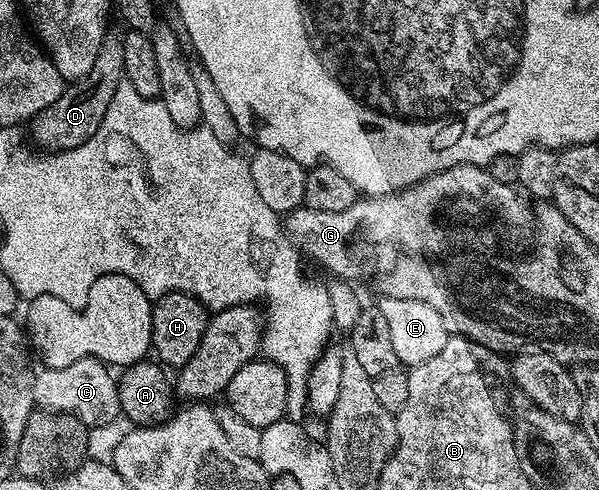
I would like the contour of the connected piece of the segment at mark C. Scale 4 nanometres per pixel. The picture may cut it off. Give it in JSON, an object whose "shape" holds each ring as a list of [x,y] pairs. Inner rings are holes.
{"shape":[[[98,357],[81,358],[69,367],[42,368],[33,379],[33,404],[41,411],[69,413],[86,427],[109,425],[121,417],[117,377],[109,372],[110,366]]]}

